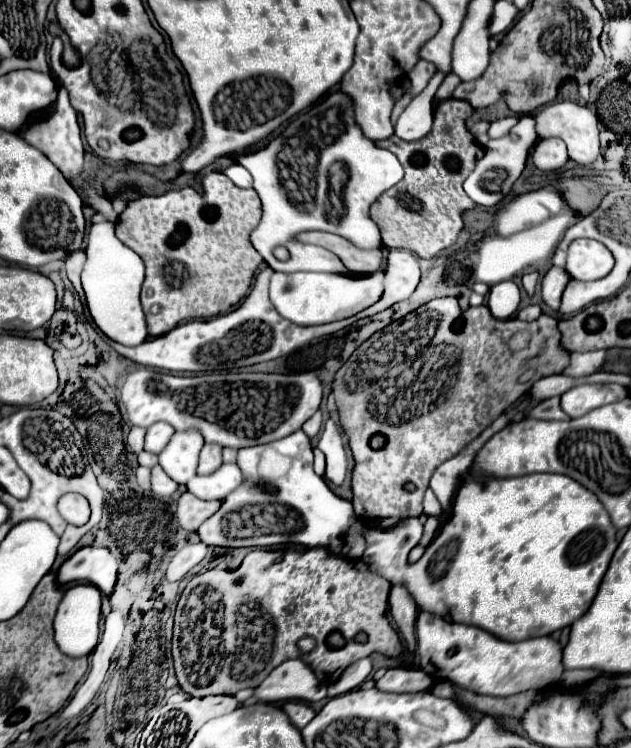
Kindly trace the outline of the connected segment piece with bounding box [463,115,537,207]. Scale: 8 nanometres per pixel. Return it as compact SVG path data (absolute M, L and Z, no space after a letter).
M523 115L518 123L513 126L505 137L501 139L491 139L487 143L487 151L483 155L483 159L477 163L477 167L473 169L473 173L465 179L463 189L465 193L477 203L477 205L485 205L491 207L495 203L499 203L509 191L511 185L517 181L517 177L521 175L523 167L525 167L525 159L529 149L533 147L533 143L537 141L537 131L535 131L535 119L531 115Z

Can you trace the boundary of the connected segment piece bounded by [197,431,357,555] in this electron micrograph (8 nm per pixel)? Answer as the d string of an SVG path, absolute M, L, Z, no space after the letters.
M295 431L289 437L267 445L255 445L249 449L239 449L237 465L243 471L241 487L237 487L219 507L215 515L211 515L201 527L197 529L199 539L205 545L219 545L219 547L269 547L269 545L305 545L317 547L323 545L335 555L345 555L347 547L343 543L343 535L349 525L357 519L353 505L345 499L339 499L325 483L323 477L315 475L313 471L313 449L311 439L303 431Z

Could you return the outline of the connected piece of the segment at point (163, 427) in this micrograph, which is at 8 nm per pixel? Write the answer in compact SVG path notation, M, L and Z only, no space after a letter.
M155 423L147 429L147 435L145 435L145 451L149 453L159 453L167 443L169 443L169 437L173 435L173 427L169 423Z

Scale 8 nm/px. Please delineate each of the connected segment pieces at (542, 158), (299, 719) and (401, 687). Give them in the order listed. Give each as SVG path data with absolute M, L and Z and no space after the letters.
M539 139L533 149L533 163L541 171L555 171L567 163L567 147L561 139Z
M287 701L283 705L283 711L289 715L291 723L297 729L303 729L315 717L315 711L307 703L303 703L303 701Z
M389 669L379 681L377 689L393 691L393 693L417 693L433 687L433 679L421 669Z

